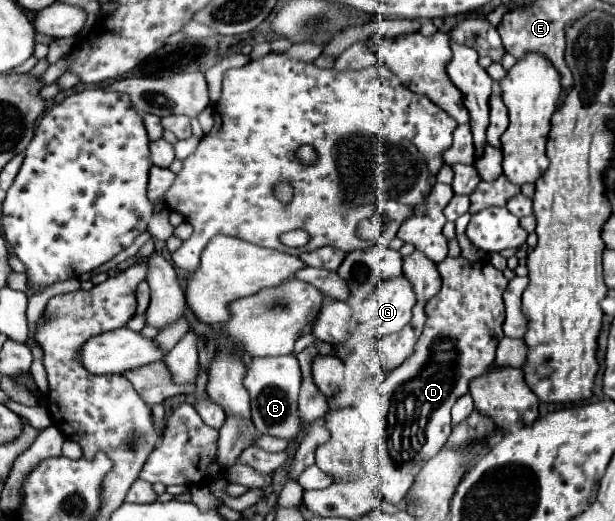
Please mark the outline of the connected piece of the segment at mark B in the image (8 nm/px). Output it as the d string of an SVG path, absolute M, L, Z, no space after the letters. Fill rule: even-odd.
M293 353L281 357L253 359L251 365L247 367L243 385L251 393L251 419L261 435L293 439L299 433L297 395L301 385L301 371L297 357Z

